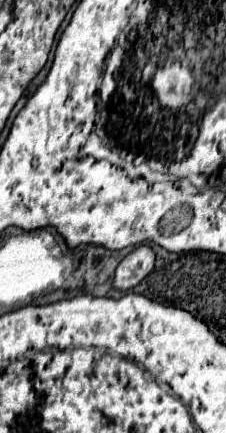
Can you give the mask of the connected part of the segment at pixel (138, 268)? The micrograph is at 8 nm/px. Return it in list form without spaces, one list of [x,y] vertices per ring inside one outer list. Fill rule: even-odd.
[[[142,244],[118,264],[112,286],[120,292],[128,292],[136,288],[152,270],[154,270],[154,252],[150,250],[150,246]]]

